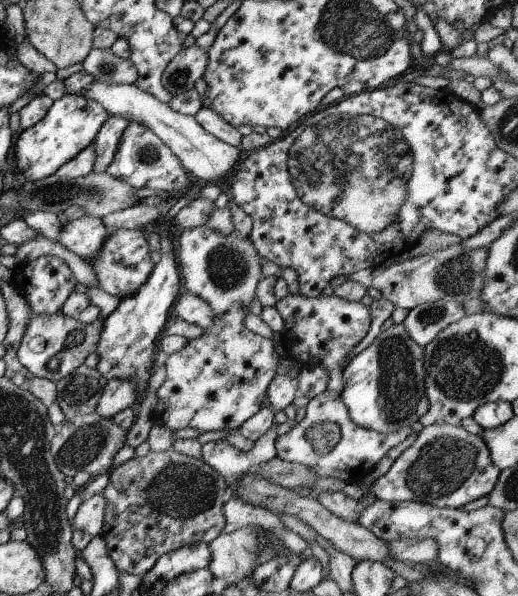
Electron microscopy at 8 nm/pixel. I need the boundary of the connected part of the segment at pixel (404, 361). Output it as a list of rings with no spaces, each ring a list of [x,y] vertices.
[[[393,324],[381,332],[366,346],[360,354],[356,354],[342,370],[342,392],[340,400],[346,406],[348,417],[354,425],[364,430],[372,430],[386,435],[400,430],[410,430],[414,422],[422,418],[428,410],[428,400],[424,393],[424,366],[422,362],[423,348],[414,344],[402,324]]]

